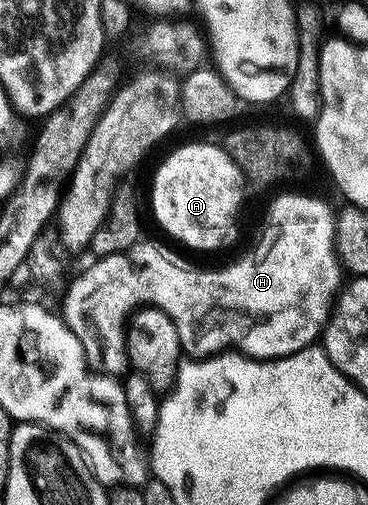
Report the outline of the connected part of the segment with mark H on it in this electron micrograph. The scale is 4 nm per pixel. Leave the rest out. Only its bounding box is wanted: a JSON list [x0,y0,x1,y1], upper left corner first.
[61,195,341,377]

